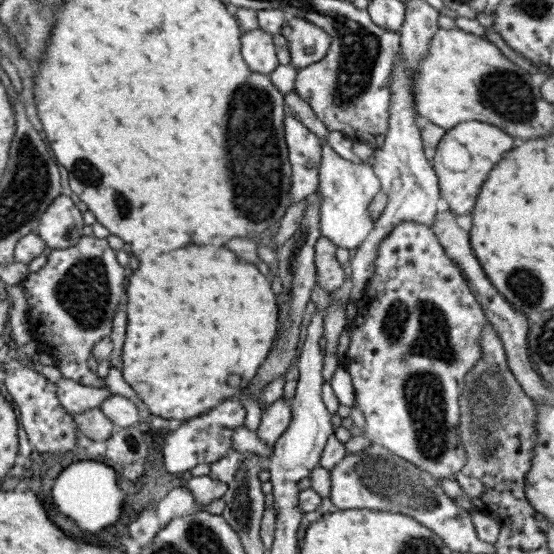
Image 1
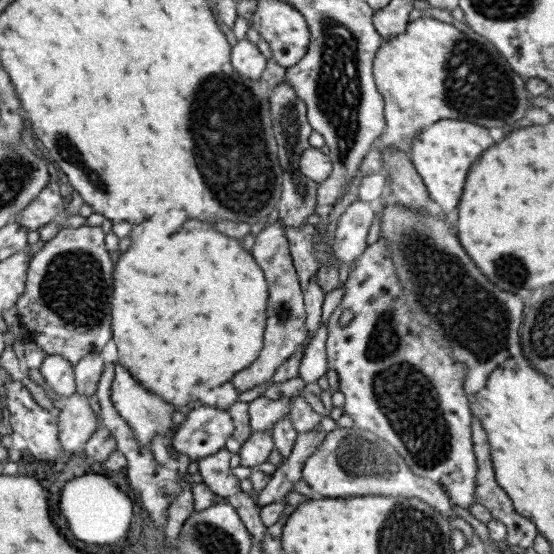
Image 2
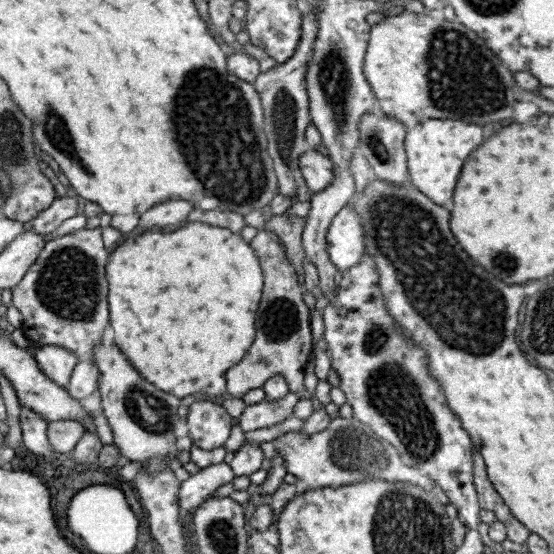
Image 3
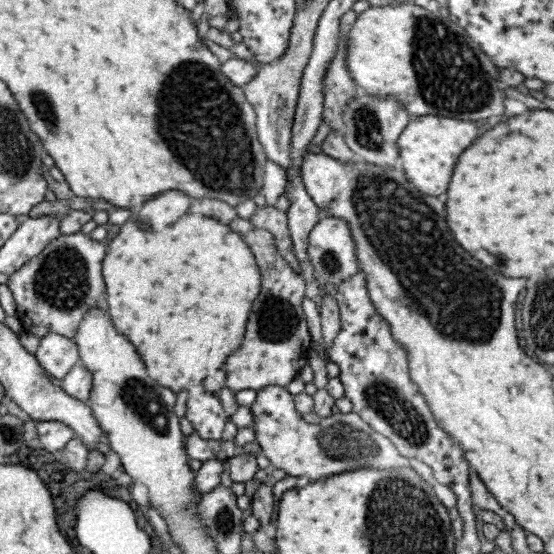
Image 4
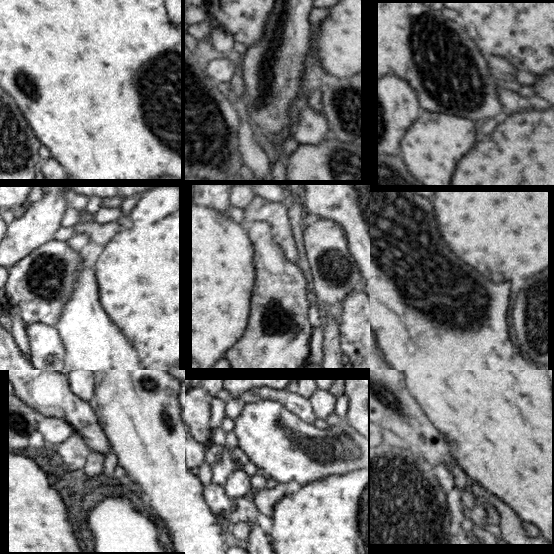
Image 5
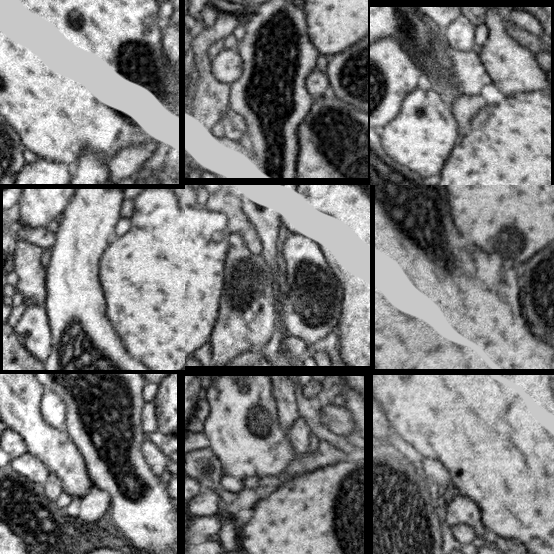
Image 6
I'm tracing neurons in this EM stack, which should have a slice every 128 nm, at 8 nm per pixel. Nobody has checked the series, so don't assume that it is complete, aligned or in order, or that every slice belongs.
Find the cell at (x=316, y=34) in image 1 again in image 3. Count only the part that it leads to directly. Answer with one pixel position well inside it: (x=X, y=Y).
(x=273, y=21)

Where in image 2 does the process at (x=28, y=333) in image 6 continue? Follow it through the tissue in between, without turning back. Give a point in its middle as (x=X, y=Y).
(x=57, y=373)

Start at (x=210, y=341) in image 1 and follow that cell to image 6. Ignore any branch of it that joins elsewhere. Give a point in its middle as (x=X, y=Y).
(x=165, y=282)

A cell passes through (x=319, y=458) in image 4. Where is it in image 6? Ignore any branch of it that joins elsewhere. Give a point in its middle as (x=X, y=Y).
(x=242, y=424)

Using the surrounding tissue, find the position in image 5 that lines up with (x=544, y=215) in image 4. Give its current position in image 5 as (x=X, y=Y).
(x=538, y=222)

